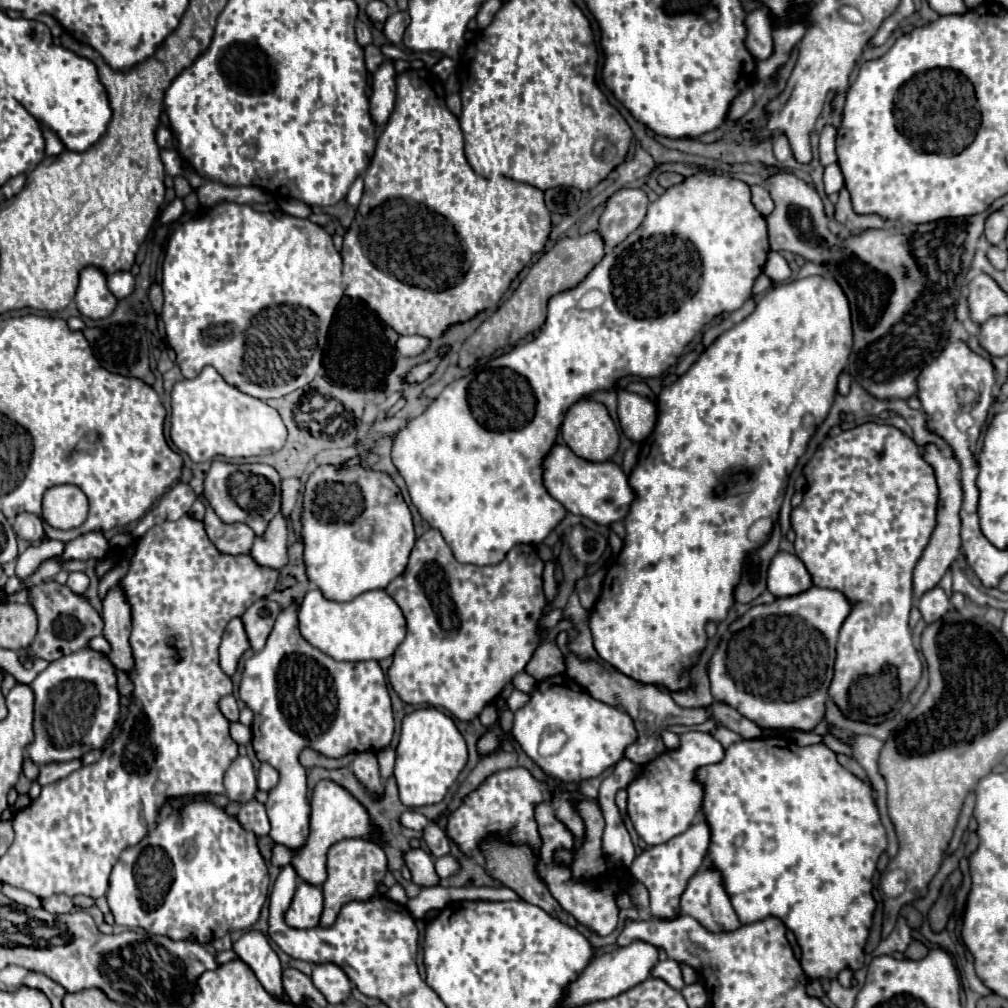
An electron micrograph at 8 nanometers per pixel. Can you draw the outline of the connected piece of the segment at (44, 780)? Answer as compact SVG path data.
M74 759L74 761L66 761L66 763L60 763L60 761L54 761L54 763L46 763L40 767L40 773L38 773L38 783L40 785L50 785L58 779L64 779L68 777L72 771L80 769L82 765L82 759Z

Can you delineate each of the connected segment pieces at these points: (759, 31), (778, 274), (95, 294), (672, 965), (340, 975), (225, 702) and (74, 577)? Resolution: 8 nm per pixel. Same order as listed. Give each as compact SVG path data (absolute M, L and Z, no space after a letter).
M768 9L752 11L746 21L746 47L756 59L766 59L772 53L772 19Z
M770 251L764 265L764 273L772 279L772 283L780 283L780 281L786 281L792 271L779 252Z
M86 267L80 273L80 285L76 291L76 307L84 317L106 319L116 309L116 299L106 287L106 277L96 267Z
M666 959L666 961L656 963L654 969L652 969L652 977L658 977L658 979L666 981L670 987L674 987L678 991L684 987L680 967L678 967L678 963L674 959Z
M332 963L316 965L314 973L312 973L312 981L314 981L314 987L332 1005L346 1001L352 991L352 983L346 977L346 973L338 965L332 965Z
M226 695L220 699L218 703L222 715L228 719L228 721L238 721L238 705L236 705L236 699L232 695Z
M78 571L78 573L70 573L66 587L68 587L70 591L74 591L74 593L80 595L80 593L84 593L86 587L88 587L88 577L86 577L82 571Z

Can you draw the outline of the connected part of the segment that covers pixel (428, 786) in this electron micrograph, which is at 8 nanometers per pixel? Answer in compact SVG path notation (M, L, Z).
M418 709L402 719L400 741L396 747L394 777L400 789L400 799L406 807L422 807L440 803L448 787L456 781L466 765L468 751L464 737L458 733L454 721L438 709Z

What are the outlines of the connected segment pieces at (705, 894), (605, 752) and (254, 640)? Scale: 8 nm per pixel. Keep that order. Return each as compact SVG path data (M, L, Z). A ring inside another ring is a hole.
M714 869L698 871L682 895L682 911L694 917L712 933L734 931L740 927L730 899L722 887L720 873Z
M568 675L548 677L536 685L530 703L526 703L522 709L514 713L512 735L526 751L526 755L544 773L558 779L560 783L586 781L598 777L608 767L616 765L624 757L624 749L636 741L636 729L628 713L622 713L616 707L592 699L590 693L582 689L576 681L572 681ZM544 729L564 731L568 737L560 753L552 757L542 757L538 753Z
M260 599L244 611L242 623L244 623L244 631L248 635L250 647L254 651L260 651L264 647L264 643L274 627L274 619L278 617L280 611L282 611L282 607L270 599Z

